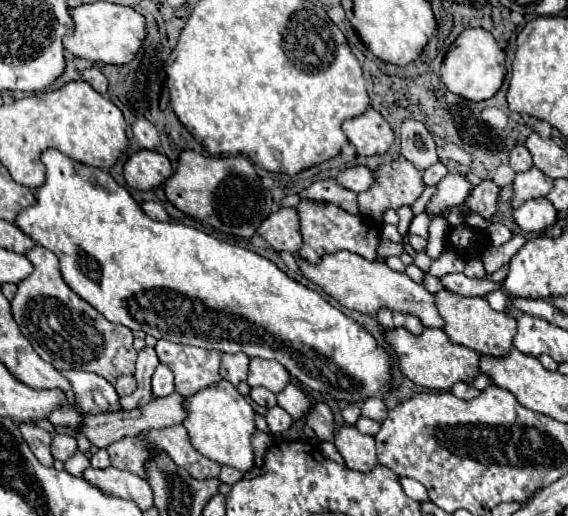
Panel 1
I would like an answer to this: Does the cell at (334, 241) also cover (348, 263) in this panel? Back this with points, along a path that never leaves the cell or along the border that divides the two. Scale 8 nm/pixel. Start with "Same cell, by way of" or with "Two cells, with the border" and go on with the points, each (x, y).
Two cells, with the border (299, 258), (306, 259), (308, 263), (315, 265), (322, 260), (324, 255), (344, 250), (360, 255), (360, 257), (368, 261), (377, 261)

